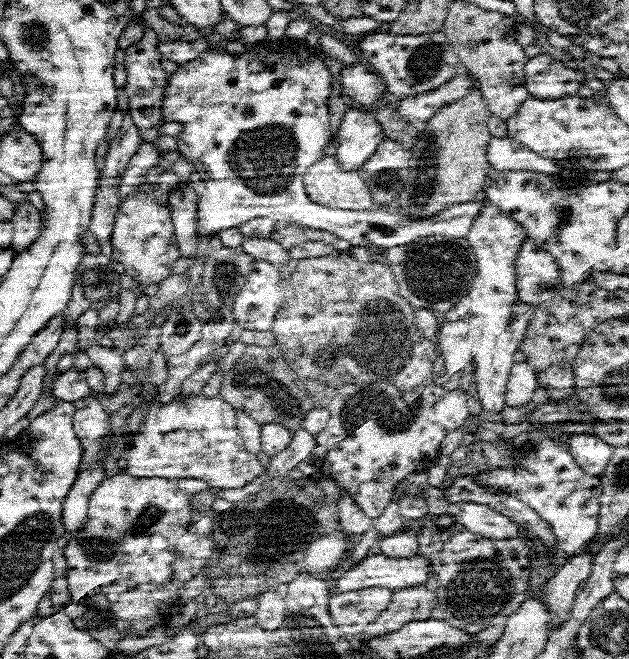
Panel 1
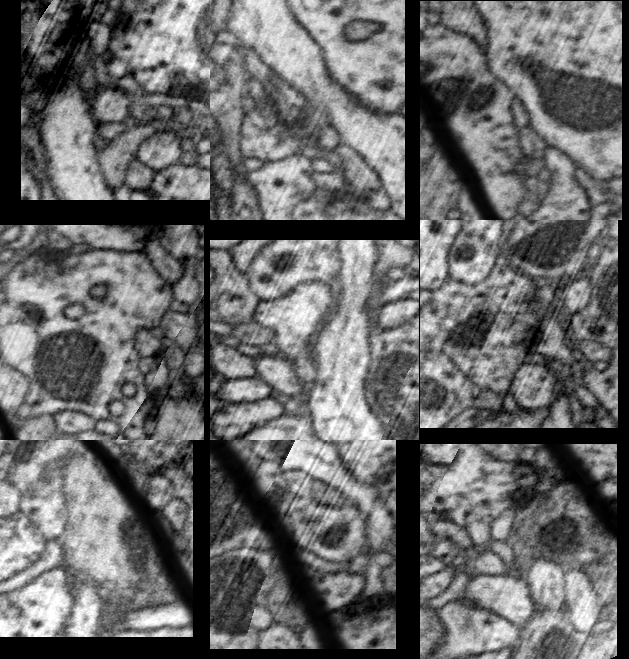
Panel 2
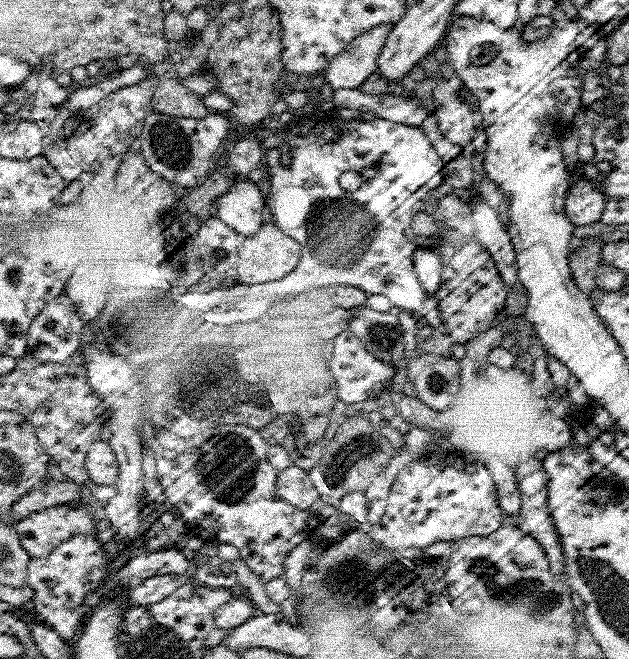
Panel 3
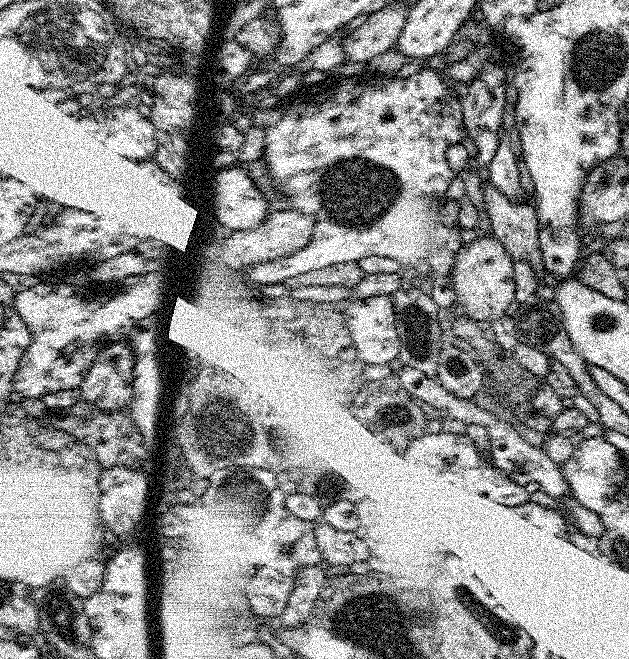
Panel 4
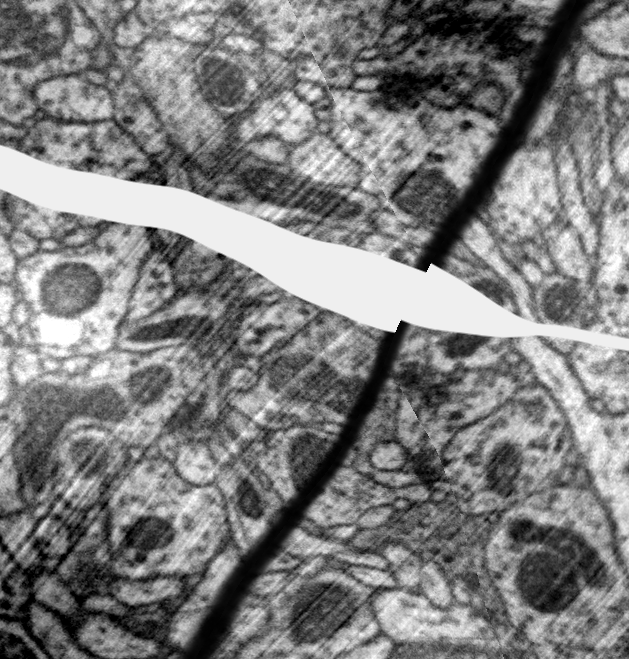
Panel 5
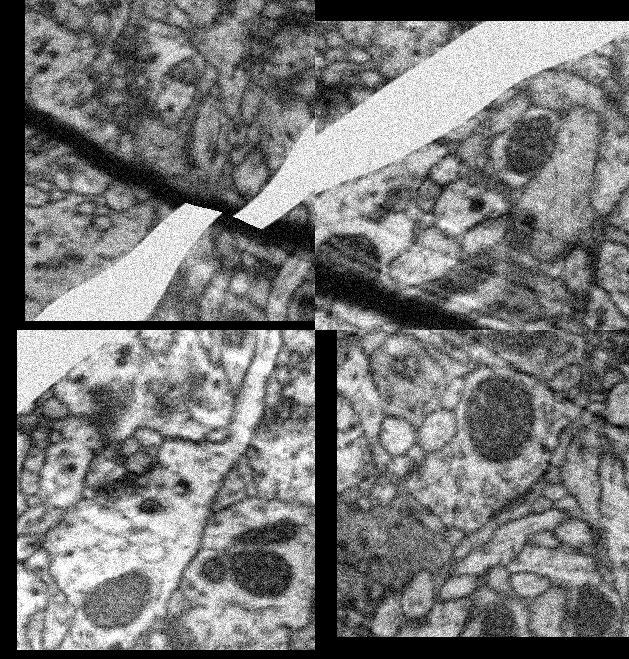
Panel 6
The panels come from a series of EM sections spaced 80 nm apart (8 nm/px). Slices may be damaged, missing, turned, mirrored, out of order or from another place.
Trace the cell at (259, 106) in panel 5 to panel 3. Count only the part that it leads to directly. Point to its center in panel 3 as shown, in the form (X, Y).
(239, 207)

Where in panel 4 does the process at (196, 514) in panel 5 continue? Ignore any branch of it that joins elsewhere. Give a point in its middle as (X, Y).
(84, 579)

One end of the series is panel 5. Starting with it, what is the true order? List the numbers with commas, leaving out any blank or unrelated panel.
5, 6, 2, 3, 1, 4

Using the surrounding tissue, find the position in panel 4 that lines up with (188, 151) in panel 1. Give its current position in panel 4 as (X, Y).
(446, 184)

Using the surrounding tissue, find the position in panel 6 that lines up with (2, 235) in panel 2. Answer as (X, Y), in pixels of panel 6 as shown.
(372, 54)

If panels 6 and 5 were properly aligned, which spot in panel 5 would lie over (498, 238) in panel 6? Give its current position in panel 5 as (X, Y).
(257, 158)

